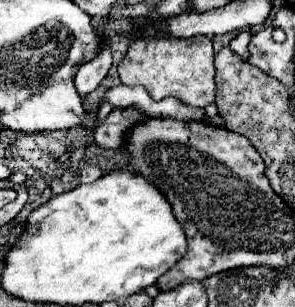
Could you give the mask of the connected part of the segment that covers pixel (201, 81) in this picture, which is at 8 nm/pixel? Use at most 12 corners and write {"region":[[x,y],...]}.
{"region":[[207,36],[131,42],[119,76],[205,108],[215,100]]}

